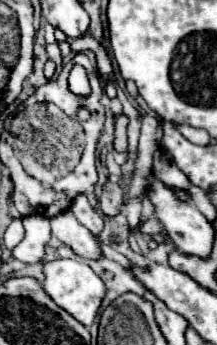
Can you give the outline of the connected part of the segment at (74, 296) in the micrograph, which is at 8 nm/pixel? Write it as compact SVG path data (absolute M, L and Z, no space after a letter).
M58 259L58 261L46 261L44 263L44 289L46 293L62 307L66 309L72 317L76 317L80 323L84 323L86 327L90 327L98 315L100 303L104 299L106 287L102 283L102 279L82 261L74 261L74 259Z

